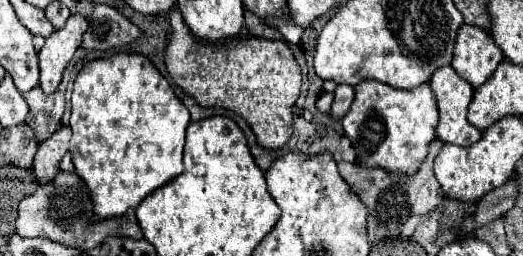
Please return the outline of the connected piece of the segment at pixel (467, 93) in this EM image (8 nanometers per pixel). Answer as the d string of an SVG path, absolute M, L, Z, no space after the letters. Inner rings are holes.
M452 65L436 69L430 83L440 111L436 137L442 139L444 143L454 143L454 145L476 143L482 137L482 131L470 125L466 119L474 87L470 87L470 83L462 79Z

